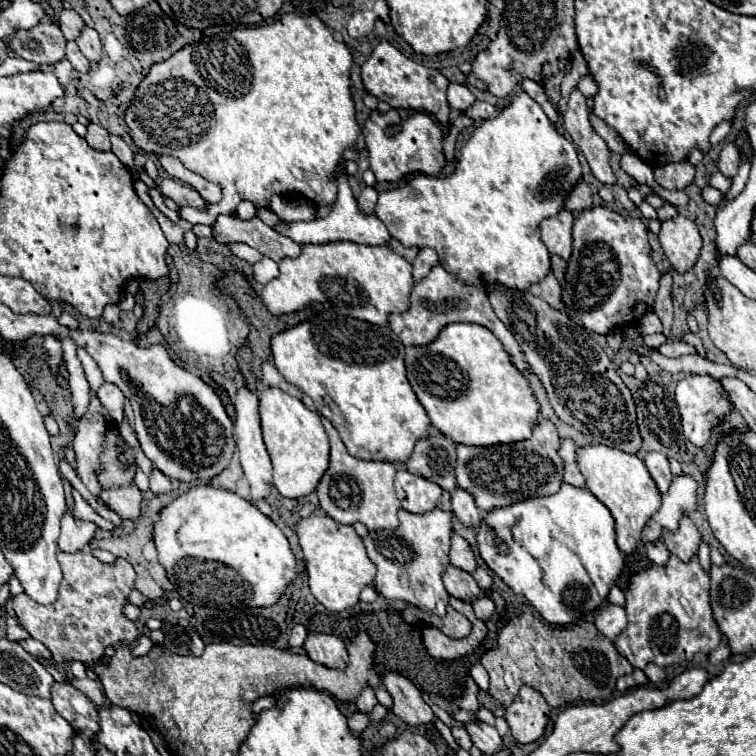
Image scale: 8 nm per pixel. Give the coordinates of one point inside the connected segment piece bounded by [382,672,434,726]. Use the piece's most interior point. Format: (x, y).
(408, 704)

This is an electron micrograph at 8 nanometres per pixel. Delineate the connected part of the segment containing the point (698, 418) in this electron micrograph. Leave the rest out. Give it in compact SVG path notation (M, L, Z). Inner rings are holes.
M708 374L684 378L676 386L676 404L682 416L684 436L696 446L704 446L710 436L710 428L728 410L720 382Z

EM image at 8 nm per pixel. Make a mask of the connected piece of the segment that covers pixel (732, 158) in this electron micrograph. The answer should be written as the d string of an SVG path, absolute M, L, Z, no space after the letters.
M728 142L722 146L722 152L720 152L720 158L718 158L718 168L724 176L730 176L734 178L736 172L738 172L738 164L740 164L740 154L738 154L738 148L736 144Z

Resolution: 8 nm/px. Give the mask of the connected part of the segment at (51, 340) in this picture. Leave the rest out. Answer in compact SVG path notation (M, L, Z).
M46 336L44 348L50 354L50 368L56 368L60 362L60 354L62 354L62 340L58 340L58 336Z

